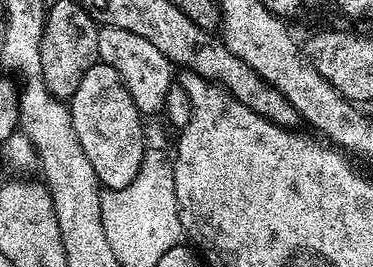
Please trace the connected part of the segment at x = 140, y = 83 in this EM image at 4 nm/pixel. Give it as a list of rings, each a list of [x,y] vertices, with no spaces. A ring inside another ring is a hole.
[[[100,27],[97,50],[99,60],[113,66],[113,70],[121,74],[121,82],[125,82],[125,90],[129,90],[137,110],[144,117],[150,118],[154,112],[164,111],[167,95],[173,87],[171,80],[173,65],[165,58],[165,54],[161,54],[161,50],[157,50],[157,46],[153,46],[146,38],[140,38],[129,30]]]

